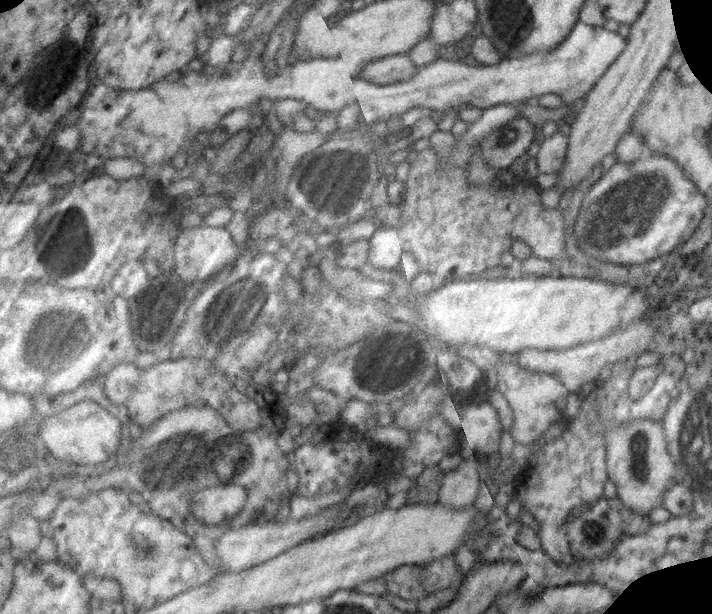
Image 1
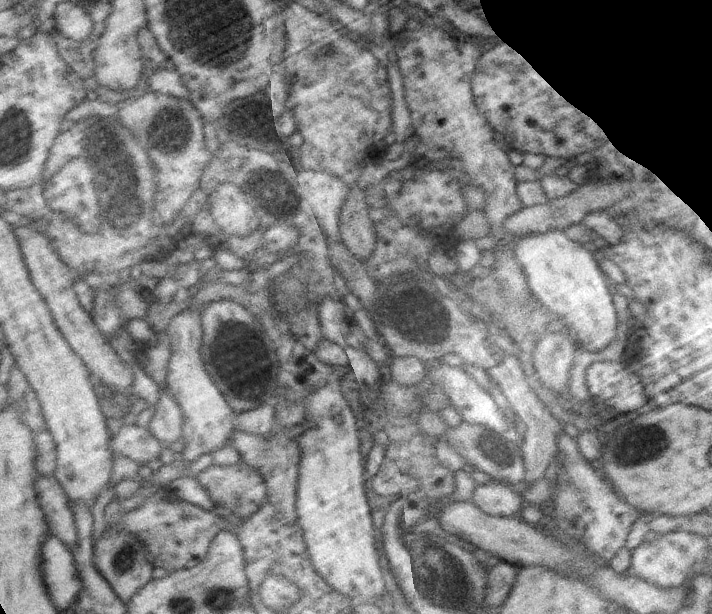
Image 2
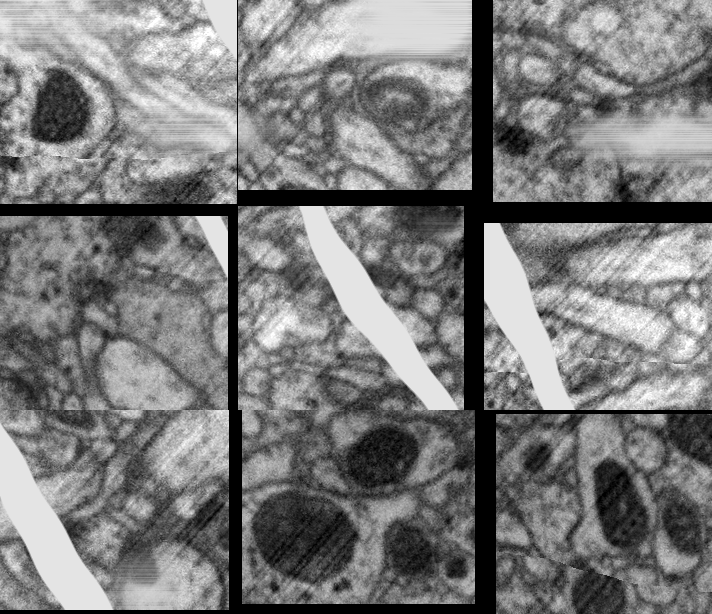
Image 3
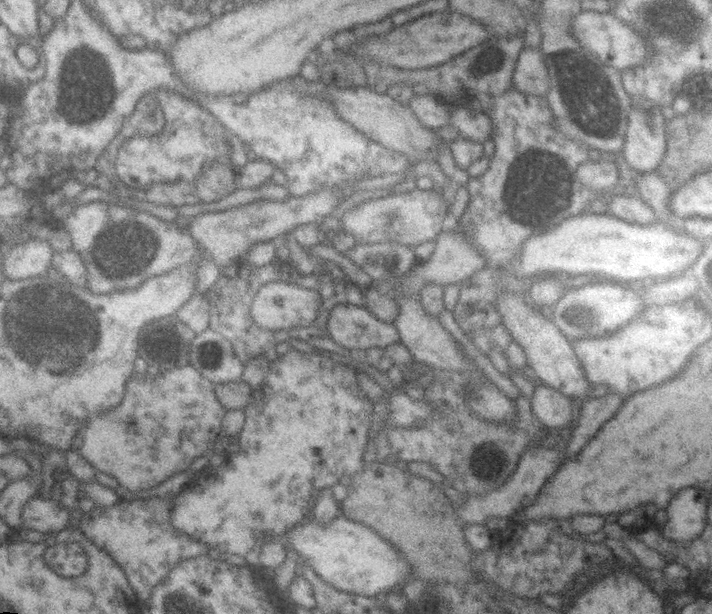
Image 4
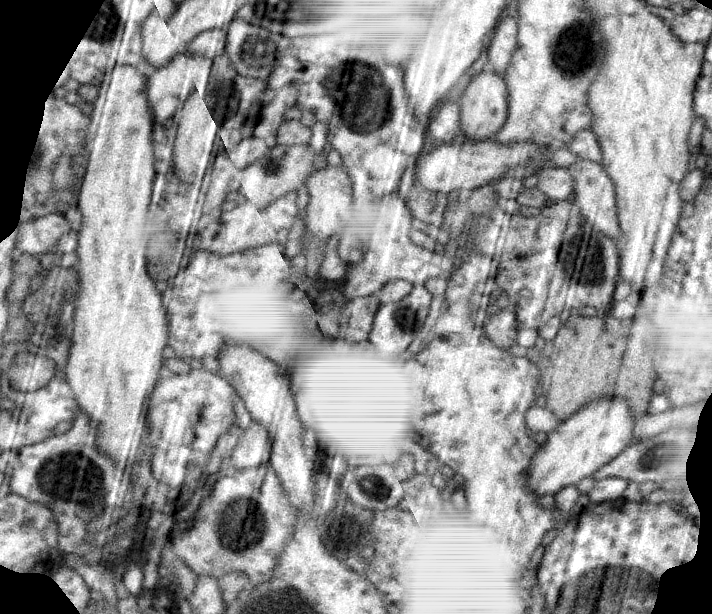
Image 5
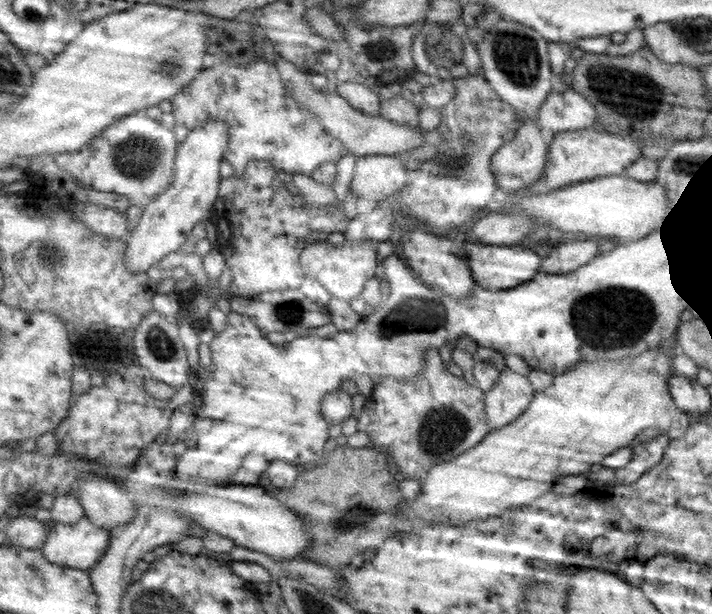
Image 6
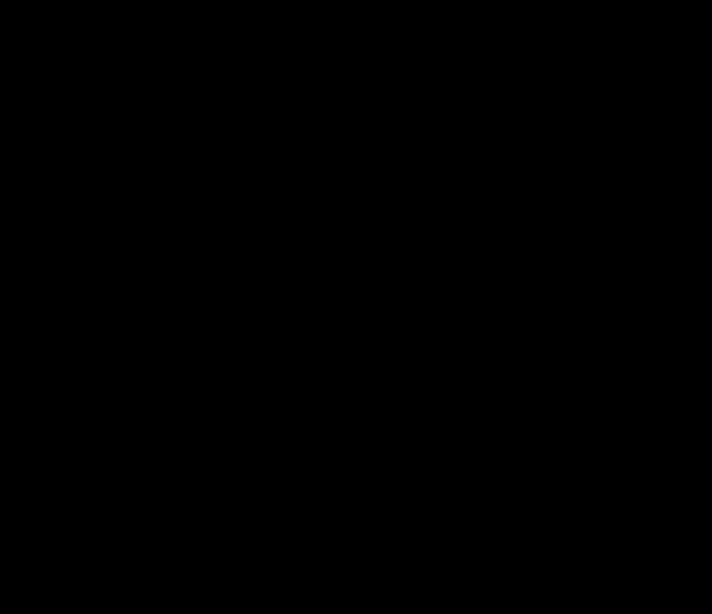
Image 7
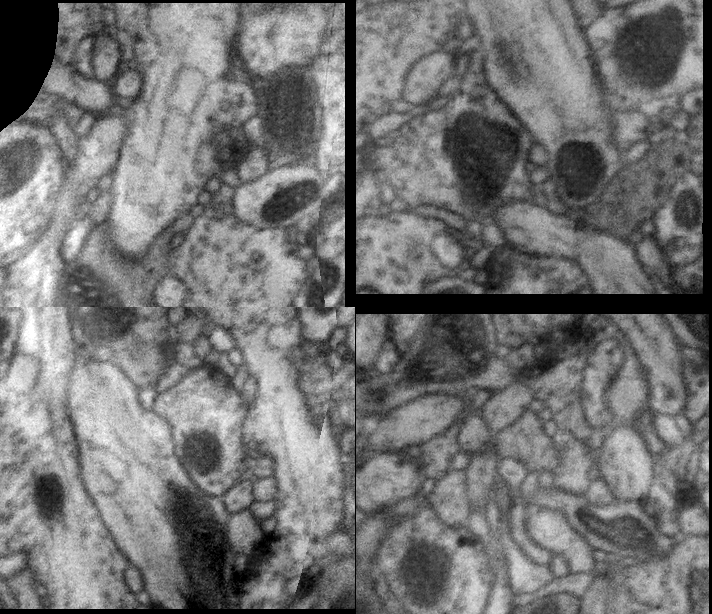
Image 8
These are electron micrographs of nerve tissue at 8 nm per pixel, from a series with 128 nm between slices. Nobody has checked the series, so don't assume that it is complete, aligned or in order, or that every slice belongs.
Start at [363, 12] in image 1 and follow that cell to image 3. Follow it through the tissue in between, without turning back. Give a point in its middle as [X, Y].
[134, 378]

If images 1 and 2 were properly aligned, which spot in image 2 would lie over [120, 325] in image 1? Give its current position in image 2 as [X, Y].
[235, 83]

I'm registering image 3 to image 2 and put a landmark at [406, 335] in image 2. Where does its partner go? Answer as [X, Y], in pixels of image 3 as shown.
[385, 408]

